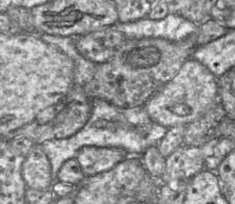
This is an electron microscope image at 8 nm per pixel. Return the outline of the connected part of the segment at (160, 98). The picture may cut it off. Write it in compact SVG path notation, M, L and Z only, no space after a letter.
M187 59L178 73L144 104L152 121L170 128L187 125L205 114L218 98L217 78L200 62Z

